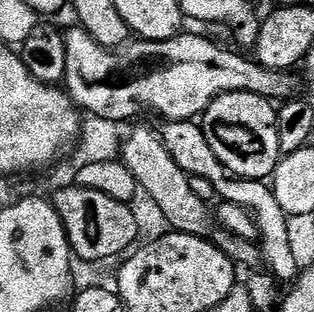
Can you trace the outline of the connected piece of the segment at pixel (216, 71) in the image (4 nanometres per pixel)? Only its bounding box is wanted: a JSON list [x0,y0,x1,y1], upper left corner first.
[62,26,296,122]

